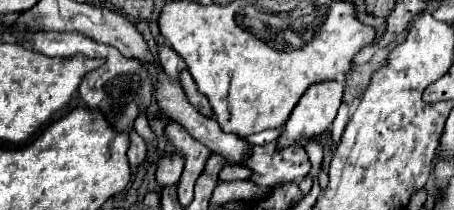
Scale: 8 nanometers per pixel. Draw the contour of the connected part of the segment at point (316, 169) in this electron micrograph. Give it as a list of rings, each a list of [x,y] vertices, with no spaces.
[[[302,140],[300,146],[304,146],[307,156],[311,164],[310,175],[316,175],[318,178],[318,184],[320,188],[326,186],[328,182],[328,174],[326,174],[326,168],[322,168],[322,158],[324,158],[324,150],[322,150],[322,144],[318,140]]]

